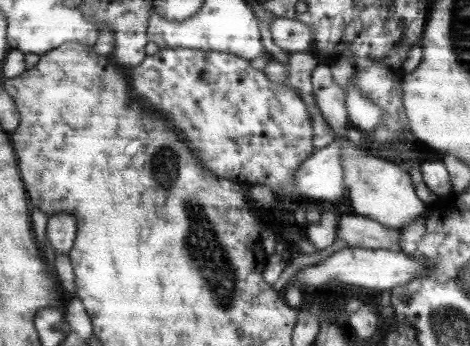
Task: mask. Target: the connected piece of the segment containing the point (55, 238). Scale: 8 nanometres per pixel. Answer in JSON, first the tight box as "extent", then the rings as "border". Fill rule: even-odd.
{"extent":[46,214,77,255],"border":[[[55,214],[47,222],[46,238],[49,240],[56,255],[68,255],[74,249],[74,240],[77,236],[77,220],[71,214]]]}

